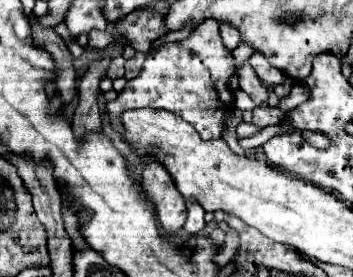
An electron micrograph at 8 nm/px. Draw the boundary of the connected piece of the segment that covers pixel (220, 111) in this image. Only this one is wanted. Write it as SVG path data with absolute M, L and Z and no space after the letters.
M206 20L202 22L188 38L180 40L180 42L164 42L160 44L152 54L148 54L140 74L132 80L128 80L126 88L118 94L118 98L114 102L108 102L108 114L112 120L112 126L116 132L120 132L120 114L128 108L164 108L172 114L178 114L180 118L184 118L188 124L192 124L196 128L196 132L204 138L204 140L212 140L212 138L220 138L222 128L224 128L224 118L226 114L232 112L234 102L232 102L232 92L228 88L228 80L232 76L232 54L224 48L222 40L220 40L220 32L218 32L218 24L216 20Z

